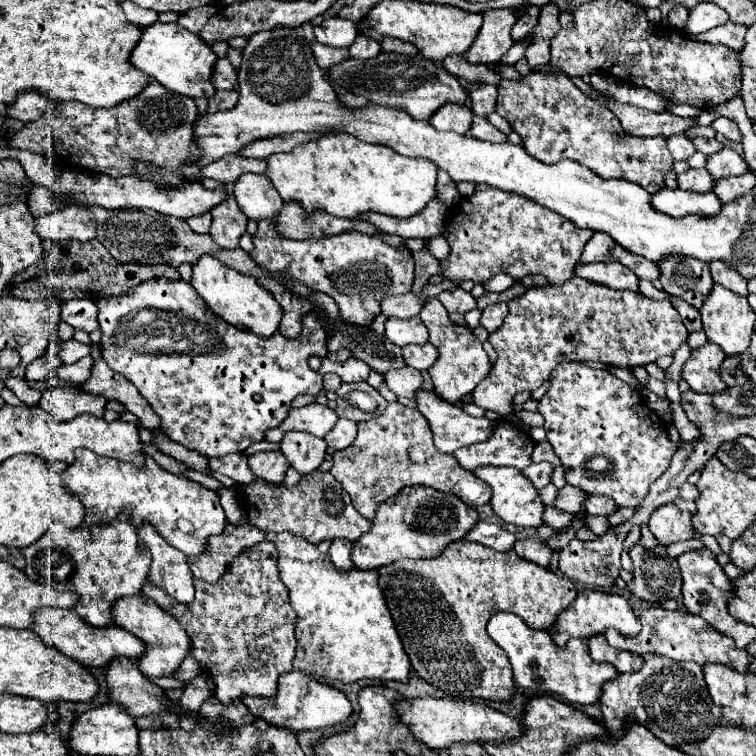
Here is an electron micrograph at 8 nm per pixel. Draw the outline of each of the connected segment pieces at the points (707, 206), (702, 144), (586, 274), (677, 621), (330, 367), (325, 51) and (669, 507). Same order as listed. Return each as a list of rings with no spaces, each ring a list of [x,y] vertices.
[[[663,188],[661,192],[653,194],[653,208],[669,214],[669,216],[687,216],[687,214],[697,214],[697,216],[715,216],[721,212],[721,200],[713,192],[687,192],[687,190],[671,190]]]
[[[697,136],[697,138],[693,138],[693,144],[695,144],[695,148],[699,152],[703,152],[707,156],[723,150],[723,144],[719,140],[715,140],[715,138],[701,138],[701,136]]]
[[[617,262],[577,266],[575,274],[585,278],[585,280],[593,280],[593,282],[603,284],[607,288],[613,288],[613,290],[641,292],[639,290],[639,278],[633,274],[633,270],[629,270],[629,268],[625,268],[623,264],[617,264]]]
[[[661,606],[643,610],[641,624],[643,624],[643,630],[635,638],[625,638],[619,632],[613,632],[613,628],[609,632],[605,632],[605,638],[613,648],[627,650],[633,654],[653,652],[653,654],[661,654],[661,656],[667,656],[677,662],[695,660],[701,666],[715,662],[715,664],[727,664],[727,666],[735,668],[737,672],[749,670],[751,656],[745,650],[739,650],[731,638],[719,634],[715,628],[705,624],[705,620],[701,620],[701,616],[689,616],[689,612],[685,612],[683,606],[679,606],[675,612],[663,610]]]
[[[323,358],[321,362],[323,362],[321,368],[319,368],[321,374],[335,372],[337,376],[341,376],[343,382],[361,382],[361,380],[367,380],[367,376],[371,372],[371,368],[365,362],[357,360],[357,358],[349,358],[345,362],[333,362],[329,358]]]
[[[311,42],[311,48],[313,48],[313,54],[315,54],[315,58],[317,58],[317,64],[319,64],[321,70],[325,70],[325,72],[327,72],[333,64],[337,64],[337,62],[341,62],[341,60],[347,58],[347,50],[345,50],[345,48],[343,48],[343,50],[327,48],[327,46],[319,44],[319,42]]]
[[[665,504],[653,512],[653,518],[649,520],[649,530],[663,546],[679,540],[699,538],[697,530],[691,524],[691,514],[679,510],[675,504]]]

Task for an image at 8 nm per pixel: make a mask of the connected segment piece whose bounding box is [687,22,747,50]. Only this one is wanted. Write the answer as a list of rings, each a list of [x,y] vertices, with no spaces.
[[[725,22],[719,28],[707,30],[703,34],[687,34],[687,38],[697,40],[697,42],[721,42],[721,44],[727,44],[729,48],[733,48],[733,50],[741,50],[745,34],[747,34],[747,26]]]

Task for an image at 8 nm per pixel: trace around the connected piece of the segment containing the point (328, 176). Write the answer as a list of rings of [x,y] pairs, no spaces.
[[[351,134],[305,142],[287,154],[269,156],[267,164],[267,176],[283,200],[297,200],[305,208],[321,208],[333,216],[357,218],[379,212],[395,218],[411,218],[437,198],[437,164],[425,158],[401,156],[387,146],[369,144]]]

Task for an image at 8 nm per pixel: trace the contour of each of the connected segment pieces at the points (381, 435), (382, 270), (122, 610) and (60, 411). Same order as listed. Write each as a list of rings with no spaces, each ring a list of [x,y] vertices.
[[[391,402],[381,416],[359,424],[355,442],[333,454],[331,474],[349,492],[353,506],[361,512],[361,516],[369,520],[375,518],[381,502],[395,496],[405,486],[439,488],[441,492],[457,494],[473,508],[485,506],[491,500],[489,484],[473,472],[463,470],[455,456],[441,454],[433,444],[433,432],[429,430],[425,416],[419,410],[403,406],[401,402]]]
[[[261,220],[259,230],[253,236],[253,244],[255,244],[255,250],[251,252],[251,256],[265,270],[291,274],[293,278],[305,282],[307,286],[317,284],[313,278],[317,278],[317,274],[319,274],[319,280],[321,280],[319,290],[323,290],[323,284],[325,284],[323,292],[331,294],[333,298],[337,296],[337,280],[335,278],[339,278],[337,304],[341,310],[341,318],[345,318],[347,322],[353,322],[353,324],[361,324],[361,326],[369,326],[379,316],[379,304],[385,296],[407,294],[411,288],[411,282],[413,282],[413,258],[411,258],[411,254],[389,248],[379,236],[365,236],[359,232],[343,232],[341,236],[327,236],[321,240],[285,240],[285,238],[277,236],[277,232],[273,232],[273,220]]]
[[[137,594],[133,598],[117,600],[117,608],[113,608],[113,616],[117,616],[117,626],[125,628],[127,632],[141,636],[141,640],[147,644],[145,654],[137,660],[141,672],[147,672],[149,678],[161,678],[161,676],[173,676],[185,656],[191,652],[191,640],[187,632],[181,628],[181,624],[163,608],[159,608],[153,600],[149,600],[143,594]]]
[[[49,388],[43,392],[39,406],[49,412],[57,422],[73,420],[77,414],[91,414],[101,418],[105,412],[105,400],[101,396],[89,396],[83,390]]]

